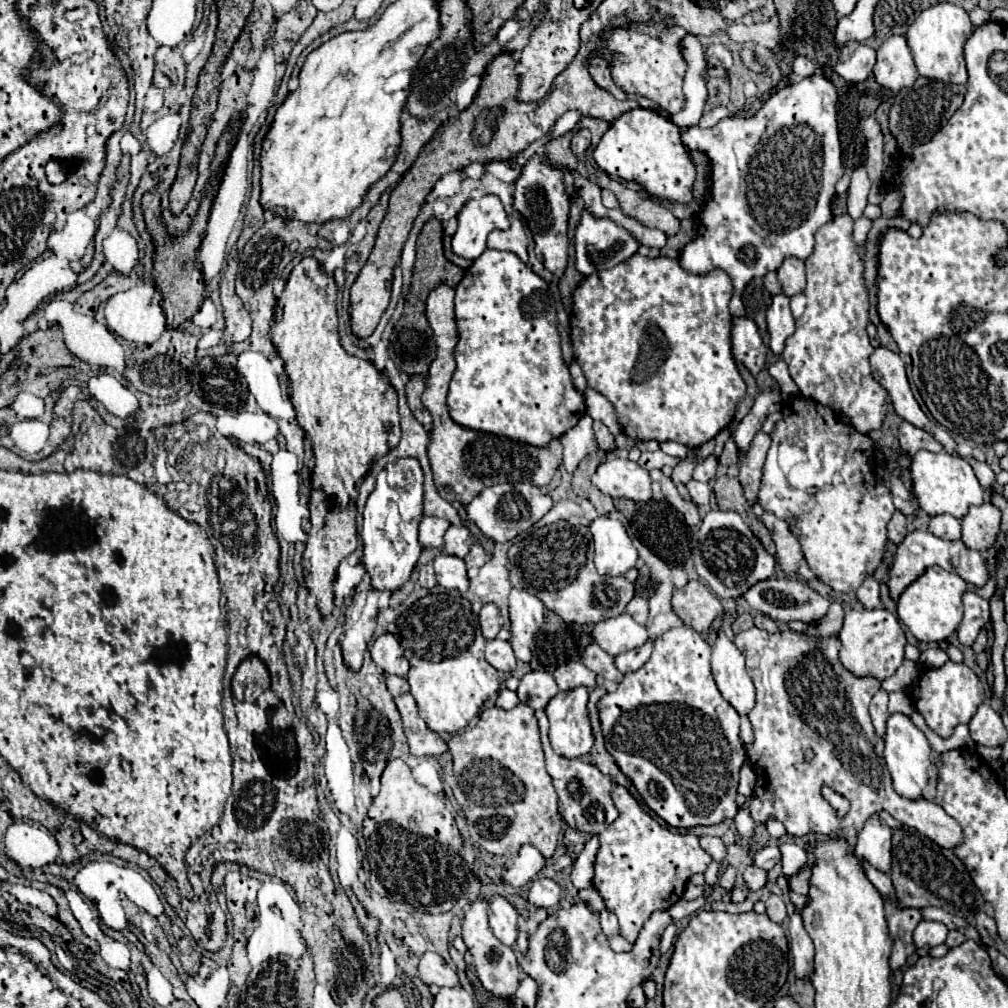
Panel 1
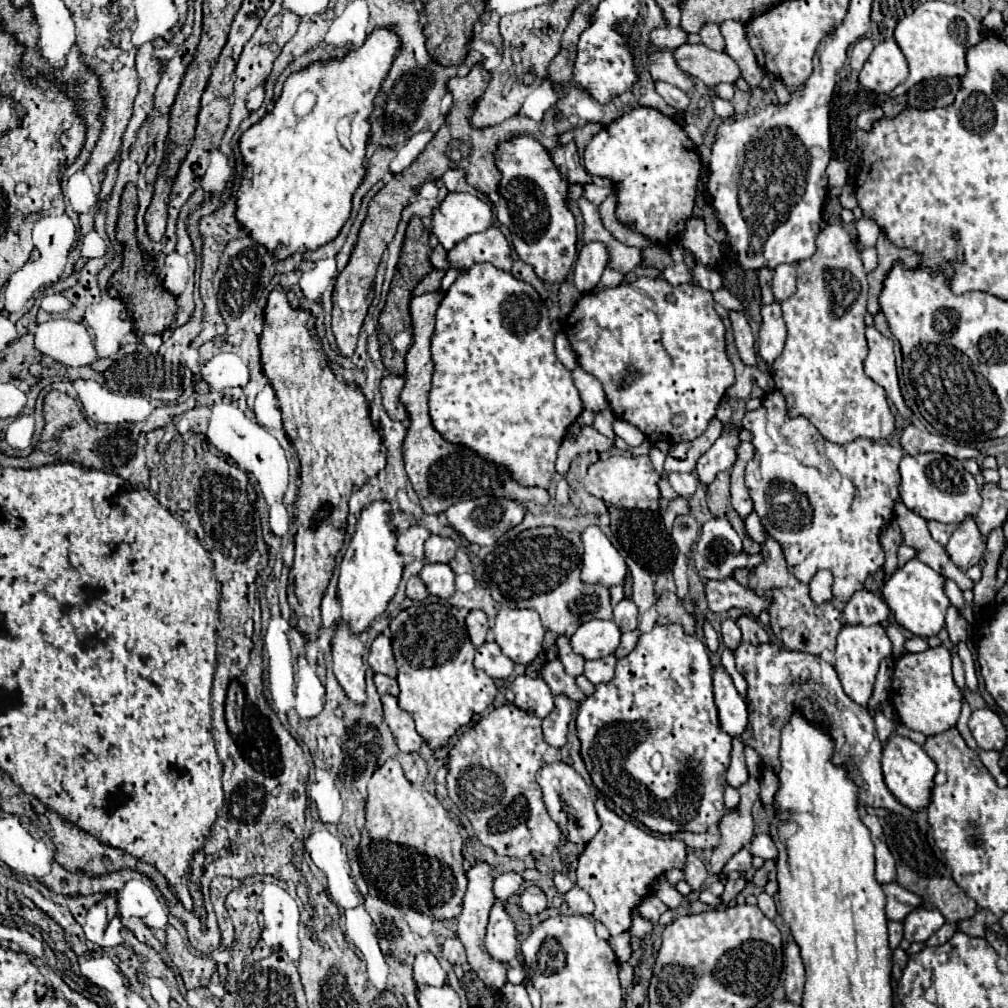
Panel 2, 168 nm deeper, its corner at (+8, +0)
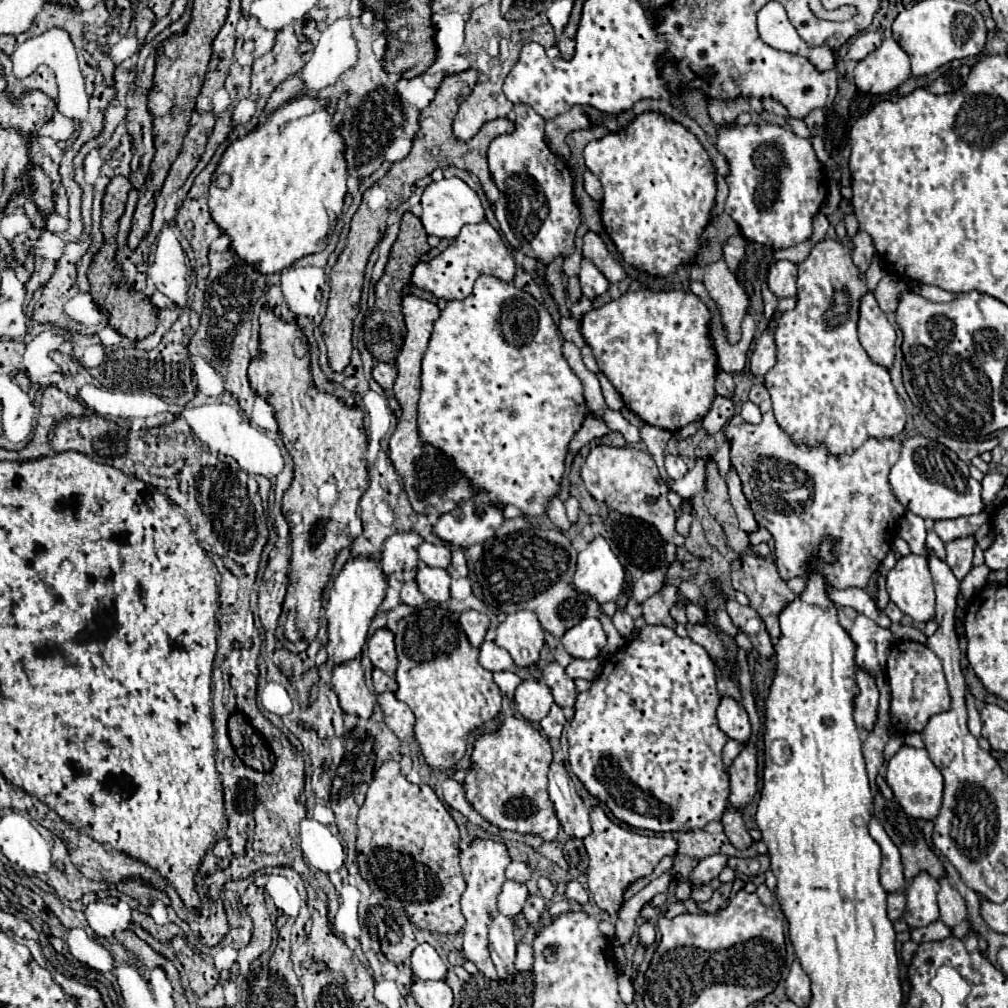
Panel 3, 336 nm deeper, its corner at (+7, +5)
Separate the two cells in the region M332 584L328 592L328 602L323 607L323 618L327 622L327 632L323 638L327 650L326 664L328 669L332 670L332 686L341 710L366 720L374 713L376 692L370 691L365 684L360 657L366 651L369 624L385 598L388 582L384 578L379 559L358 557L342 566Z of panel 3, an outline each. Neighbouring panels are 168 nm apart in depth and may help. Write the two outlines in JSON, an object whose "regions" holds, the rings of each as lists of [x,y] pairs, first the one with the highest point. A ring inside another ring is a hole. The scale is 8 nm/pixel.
{"regions":[[[[358,557],[347,561],[332,584],[328,592],[328,602],[323,607],[323,618],[327,622],[323,643],[327,650],[326,664],[329,670],[361,657],[366,651],[369,624],[378,613],[378,608],[385,598],[385,591],[388,589],[380,560],[376,558]]],[[[357,657],[334,667],[332,669],[332,686],[341,710],[366,720],[374,713],[376,692],[367,688],[361,664],[360,657]]]]}

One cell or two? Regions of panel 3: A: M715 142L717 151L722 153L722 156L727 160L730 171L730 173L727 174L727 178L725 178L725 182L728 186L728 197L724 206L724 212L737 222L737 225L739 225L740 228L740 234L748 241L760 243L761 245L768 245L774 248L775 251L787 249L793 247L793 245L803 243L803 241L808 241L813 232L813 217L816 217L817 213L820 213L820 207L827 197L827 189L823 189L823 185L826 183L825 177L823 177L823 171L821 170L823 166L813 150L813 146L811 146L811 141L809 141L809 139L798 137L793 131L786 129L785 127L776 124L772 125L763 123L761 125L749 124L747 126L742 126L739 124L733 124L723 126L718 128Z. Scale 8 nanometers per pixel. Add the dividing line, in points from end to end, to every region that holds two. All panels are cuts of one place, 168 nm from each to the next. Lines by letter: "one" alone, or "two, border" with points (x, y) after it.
A: one

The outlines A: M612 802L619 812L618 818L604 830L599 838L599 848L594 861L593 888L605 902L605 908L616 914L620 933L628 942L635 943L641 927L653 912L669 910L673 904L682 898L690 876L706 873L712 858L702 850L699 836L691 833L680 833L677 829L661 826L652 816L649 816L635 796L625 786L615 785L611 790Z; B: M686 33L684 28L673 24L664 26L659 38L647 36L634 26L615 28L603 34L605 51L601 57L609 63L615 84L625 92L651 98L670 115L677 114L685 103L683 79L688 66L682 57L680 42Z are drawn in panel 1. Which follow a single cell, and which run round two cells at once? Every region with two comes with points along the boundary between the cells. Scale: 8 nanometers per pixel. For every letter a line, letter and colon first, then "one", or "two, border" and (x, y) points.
A: one
B: one

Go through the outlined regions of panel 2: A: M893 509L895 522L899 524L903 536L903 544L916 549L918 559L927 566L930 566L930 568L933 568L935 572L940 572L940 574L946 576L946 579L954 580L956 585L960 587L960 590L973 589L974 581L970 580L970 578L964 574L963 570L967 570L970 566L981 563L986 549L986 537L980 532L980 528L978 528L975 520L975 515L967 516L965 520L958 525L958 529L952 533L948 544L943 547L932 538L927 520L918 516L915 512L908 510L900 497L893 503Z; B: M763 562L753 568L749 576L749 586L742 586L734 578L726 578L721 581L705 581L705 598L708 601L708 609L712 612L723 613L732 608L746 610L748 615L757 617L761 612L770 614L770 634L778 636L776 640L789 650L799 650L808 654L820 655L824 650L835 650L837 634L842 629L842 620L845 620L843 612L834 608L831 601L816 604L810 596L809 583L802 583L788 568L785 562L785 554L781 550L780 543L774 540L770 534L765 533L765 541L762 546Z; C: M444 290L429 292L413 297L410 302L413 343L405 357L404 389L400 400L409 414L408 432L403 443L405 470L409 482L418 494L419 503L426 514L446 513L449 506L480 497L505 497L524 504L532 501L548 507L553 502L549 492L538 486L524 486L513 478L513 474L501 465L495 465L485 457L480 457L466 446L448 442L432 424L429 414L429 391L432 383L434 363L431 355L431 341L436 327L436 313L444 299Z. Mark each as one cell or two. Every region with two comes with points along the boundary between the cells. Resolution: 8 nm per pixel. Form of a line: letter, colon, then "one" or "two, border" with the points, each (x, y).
A: two, border (945, 547), (947, 556), (962, 571)
B: two, border (748, 587), (771, 600), (767, 611)
C: one

